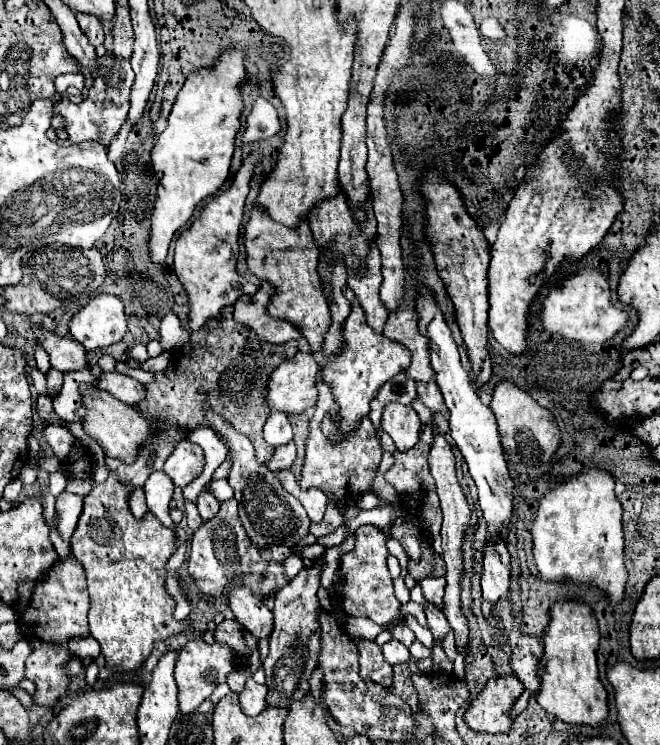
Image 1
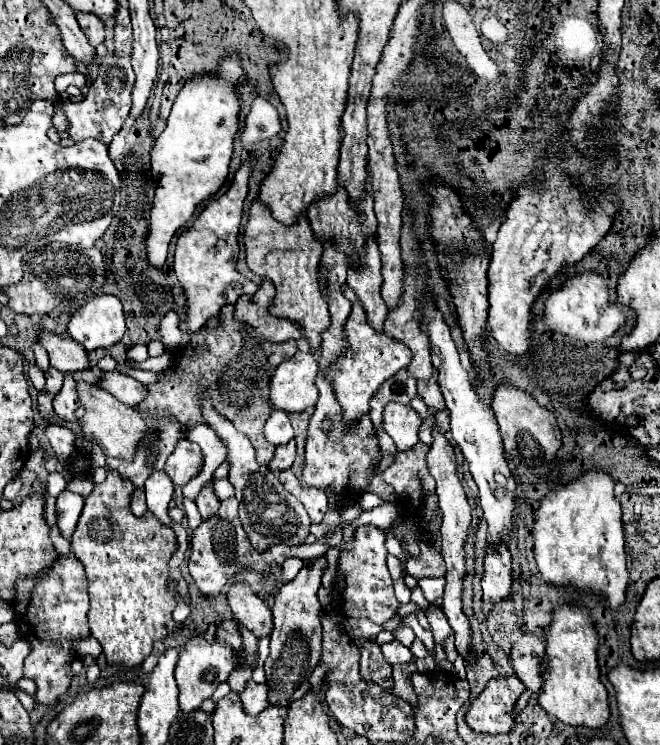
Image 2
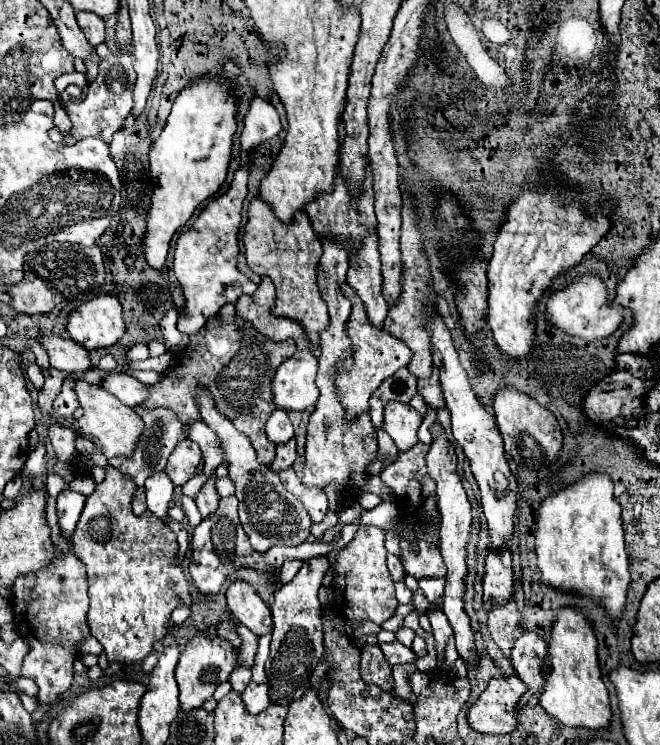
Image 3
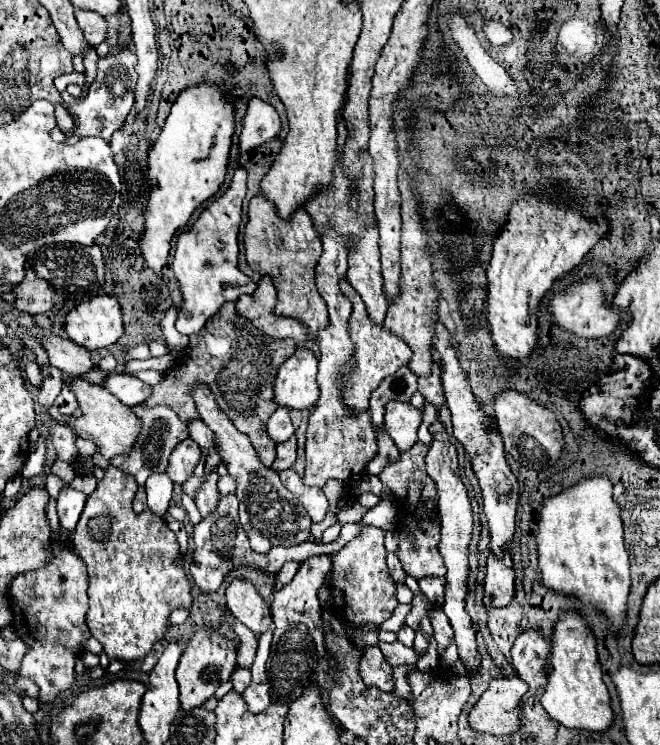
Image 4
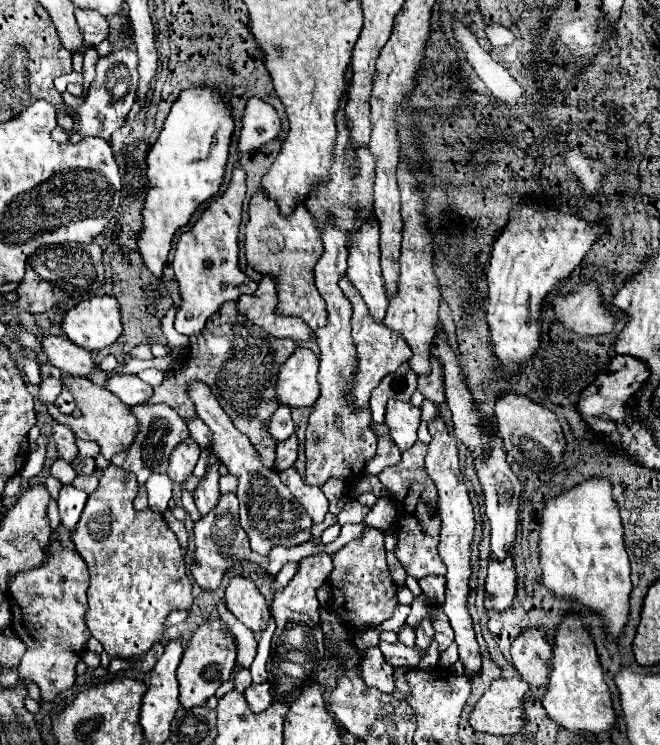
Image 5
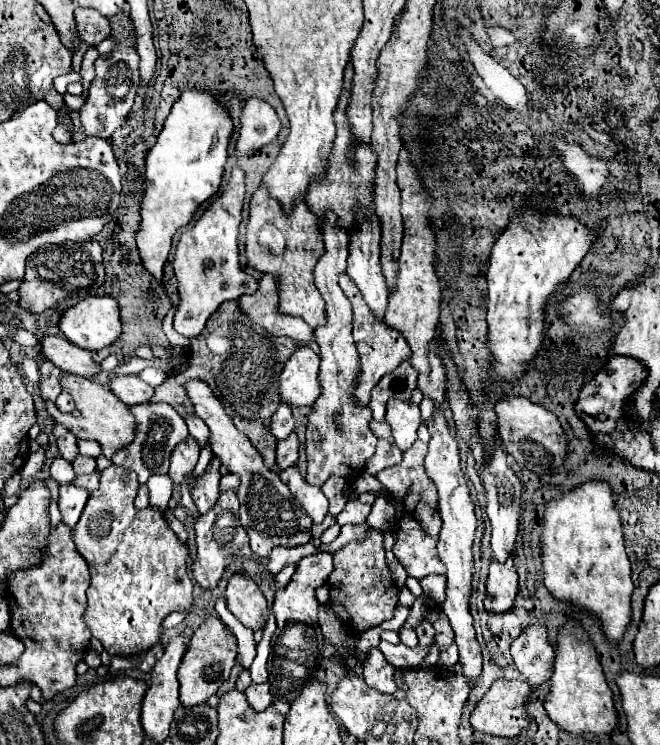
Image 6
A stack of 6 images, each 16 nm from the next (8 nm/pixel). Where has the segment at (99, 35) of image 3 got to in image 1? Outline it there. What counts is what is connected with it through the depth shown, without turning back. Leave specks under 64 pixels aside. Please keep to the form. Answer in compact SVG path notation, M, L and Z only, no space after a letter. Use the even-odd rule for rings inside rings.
M76 14L76 18L78 18L82 32L88 36L90 44L100 46L104 42L104 30L102 30L100 20L96 16L90 16L90 14Z

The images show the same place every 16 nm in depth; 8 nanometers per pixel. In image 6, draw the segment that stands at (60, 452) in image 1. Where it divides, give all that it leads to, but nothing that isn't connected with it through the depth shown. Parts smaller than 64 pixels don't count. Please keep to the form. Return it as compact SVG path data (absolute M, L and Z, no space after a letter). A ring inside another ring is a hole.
M56 424L52 428L52 434L56 438L56 446L58 446L58 452L64 460L68 462L74 462L74 458L78 456L78 446L76 446L76 436L72 432L68 432L68 428Z

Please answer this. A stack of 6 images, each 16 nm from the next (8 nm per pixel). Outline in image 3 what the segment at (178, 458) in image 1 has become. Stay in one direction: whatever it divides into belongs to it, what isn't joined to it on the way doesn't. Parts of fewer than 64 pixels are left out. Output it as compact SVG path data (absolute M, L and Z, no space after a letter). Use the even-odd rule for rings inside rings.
M186 438L180 444L176 444L164 472L170 476L170 480L176 486L184 486L196 474L196 468L200 466L200 462L202 462L200 446Z

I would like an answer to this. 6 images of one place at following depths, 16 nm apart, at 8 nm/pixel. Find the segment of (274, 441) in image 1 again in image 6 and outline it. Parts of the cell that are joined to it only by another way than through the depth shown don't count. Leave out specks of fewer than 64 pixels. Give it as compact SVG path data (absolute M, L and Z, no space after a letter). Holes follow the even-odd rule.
M280 404L280 408L274 412L272 420L270 420L270 434L276 440L284 440L294 432L294 418L292 418L292 410L286 404Z

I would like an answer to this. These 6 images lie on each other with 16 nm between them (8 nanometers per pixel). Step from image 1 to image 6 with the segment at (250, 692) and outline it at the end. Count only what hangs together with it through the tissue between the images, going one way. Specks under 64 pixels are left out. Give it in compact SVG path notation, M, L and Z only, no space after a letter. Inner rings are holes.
M268 682L250 684L244 694L246 694L246 700L248 700L248 704L250 704L250 708L252 708L254 712L262 712L262 710L266 710L266 708L272 704L270 684L268 684Z

